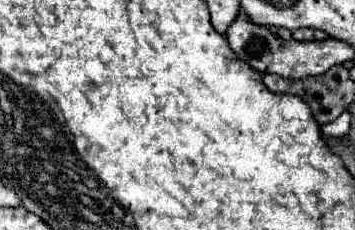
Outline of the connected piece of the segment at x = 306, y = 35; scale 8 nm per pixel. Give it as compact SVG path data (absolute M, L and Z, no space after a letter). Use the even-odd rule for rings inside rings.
M302 27L302 29L294 29L292 37L298 41L316 41L316 39L326 39L328 35L322 33L320 29L310 29L310 27Z

